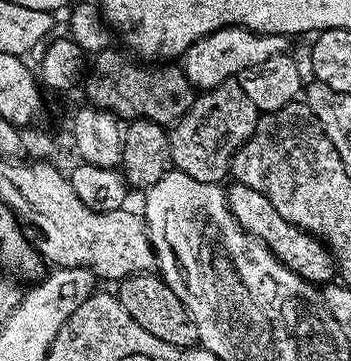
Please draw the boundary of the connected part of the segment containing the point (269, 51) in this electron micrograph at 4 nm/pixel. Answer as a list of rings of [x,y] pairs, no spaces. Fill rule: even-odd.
[[[224,26],[211,32],[182,54],[179,65],[187,80],[198,91],[204,92],[219,84],[236,79],[242,70],[255,68],[263,60],[271,60],[276,54],[286,53],[290,48],[290,39],[284,34],[256,34],[253,30],[244,30],[241,26]]]

